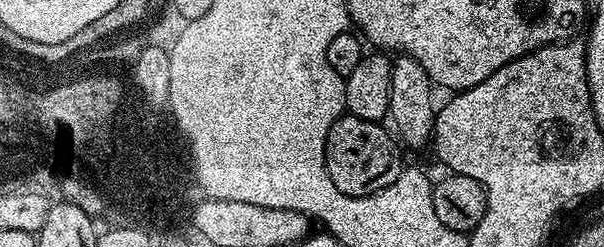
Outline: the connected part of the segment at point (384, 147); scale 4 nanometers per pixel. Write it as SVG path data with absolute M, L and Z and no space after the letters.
M348 113L334 121L326 137L326 173L337 191L350 197L374 196L399 178L403 170L400 146L392 132L383 127L380 122Z

